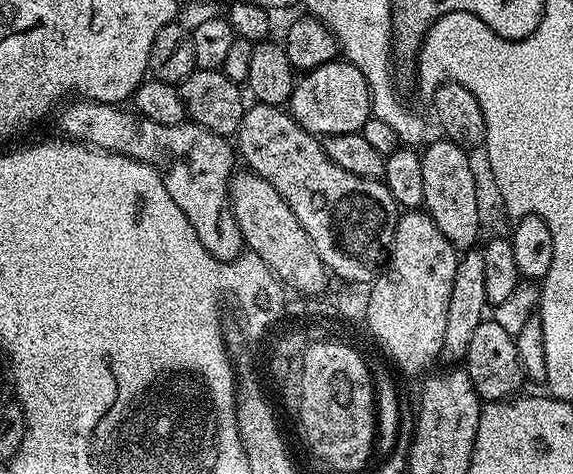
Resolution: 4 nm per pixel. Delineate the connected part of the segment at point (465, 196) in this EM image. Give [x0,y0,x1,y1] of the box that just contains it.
[420,137,481,249]

